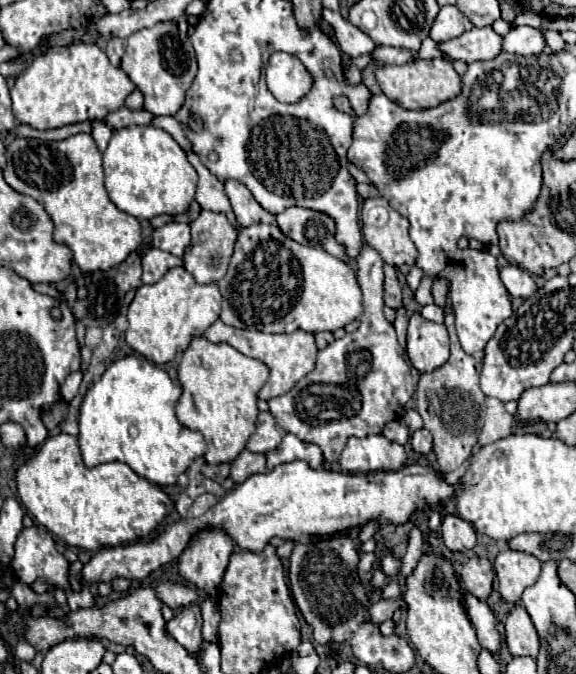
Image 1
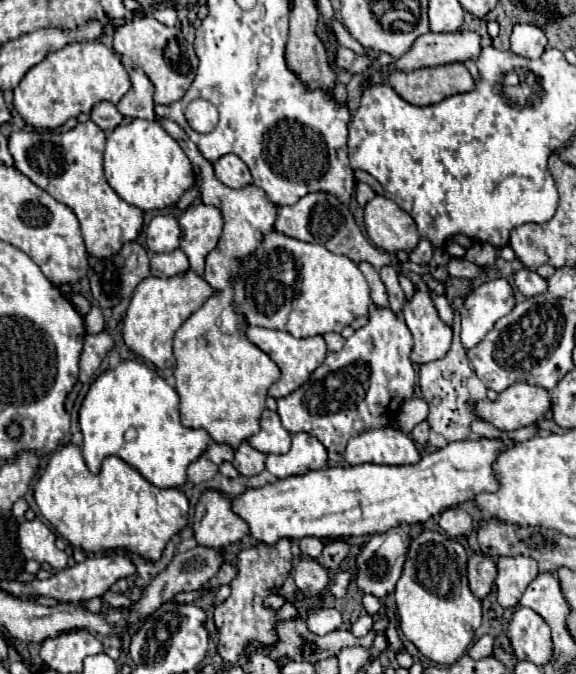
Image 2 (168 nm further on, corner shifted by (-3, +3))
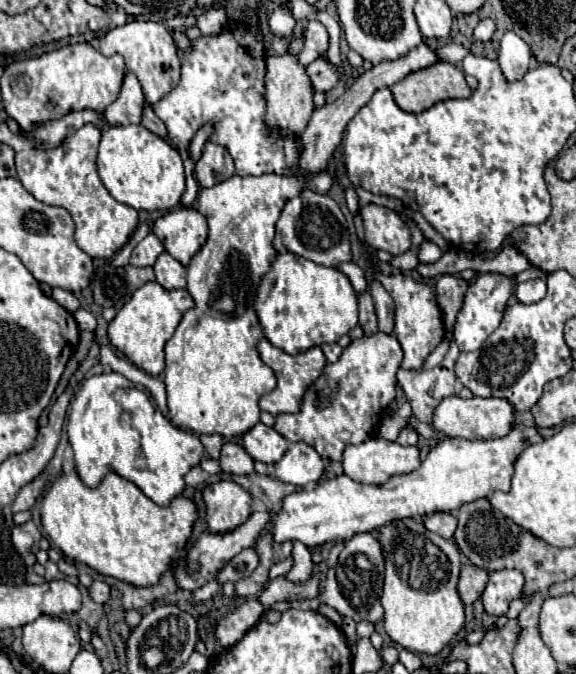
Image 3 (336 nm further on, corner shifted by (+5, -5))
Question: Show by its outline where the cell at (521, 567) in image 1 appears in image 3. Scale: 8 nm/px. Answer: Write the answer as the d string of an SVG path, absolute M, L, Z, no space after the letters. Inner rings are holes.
M516 569L492 571L490 581L482 593L482 603L488 615L504 615L512 599L520 597L524 589L524 575Z

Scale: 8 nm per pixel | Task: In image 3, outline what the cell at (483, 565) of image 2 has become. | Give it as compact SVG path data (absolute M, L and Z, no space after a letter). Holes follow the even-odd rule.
M472 563L462 565L460 571L460 583L458 583L458 593L464 605L472 605L476 599L480 599L484 587L488 583L488 573Z

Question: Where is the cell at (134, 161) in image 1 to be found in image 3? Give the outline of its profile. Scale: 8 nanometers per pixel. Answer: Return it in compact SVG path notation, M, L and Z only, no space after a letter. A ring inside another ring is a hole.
M142 125L104 129L96 165L108 193L138 211L168 211L180 203L184 193L184 165L178 151Z

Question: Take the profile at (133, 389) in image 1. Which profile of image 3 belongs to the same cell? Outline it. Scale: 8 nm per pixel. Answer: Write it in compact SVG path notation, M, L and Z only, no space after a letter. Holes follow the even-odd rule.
M102 373L86 379L80 389L76 391L72 403L70 403L70 413L68 413L68 439L74 449L74 459L76 459L76 471L82 479L84 485L88 487L98 487L100 481L108 471L118 473L120 477L132 481L140 491L150 497L158 505L168 505L174 497L178 497L184 489L184 475L196 467L202 457L204 457L204 445L202 441L192 435L190 431L182 431L170 423L158 411L154 397L150 391L138 383L128 381L120 373Z

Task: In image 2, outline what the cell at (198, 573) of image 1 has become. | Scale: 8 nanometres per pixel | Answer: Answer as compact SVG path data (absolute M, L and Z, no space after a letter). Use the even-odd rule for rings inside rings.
M208 489L200 495L194 513L194 537L198 545L222 549L238 543L248 533L248 523L232 511L232 499L226 493Z

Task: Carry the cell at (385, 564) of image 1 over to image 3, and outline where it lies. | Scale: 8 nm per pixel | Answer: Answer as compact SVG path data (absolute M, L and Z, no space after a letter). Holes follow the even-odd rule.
M362 533L346 541L346 547L342 549L338 563L328 569L328 577L324 581L324 593L320 595L320 601L334 607L340 615L352 617L354 621L368 619L376 623L384 615L378 597L382 595L382 587L384 587L384 557L380 551L380 541L376 539L374 533Z

